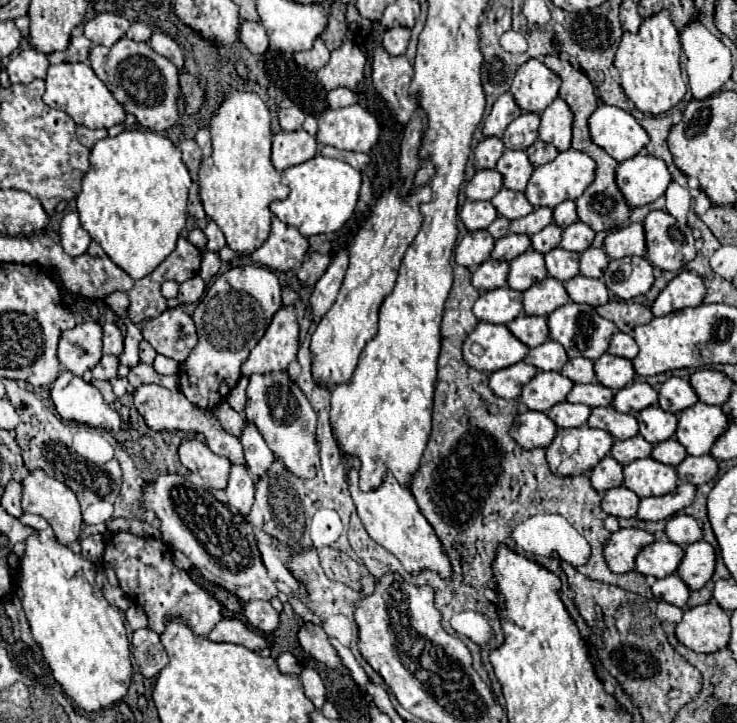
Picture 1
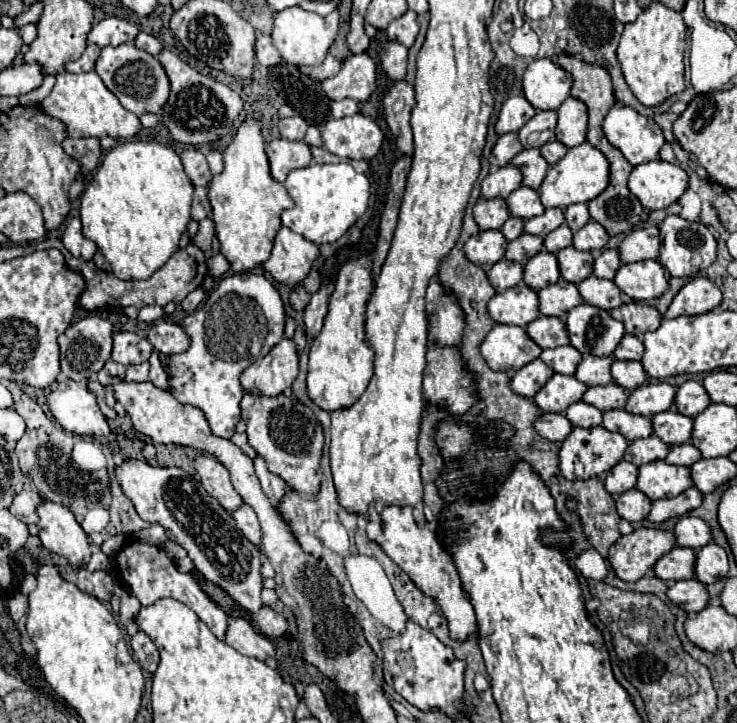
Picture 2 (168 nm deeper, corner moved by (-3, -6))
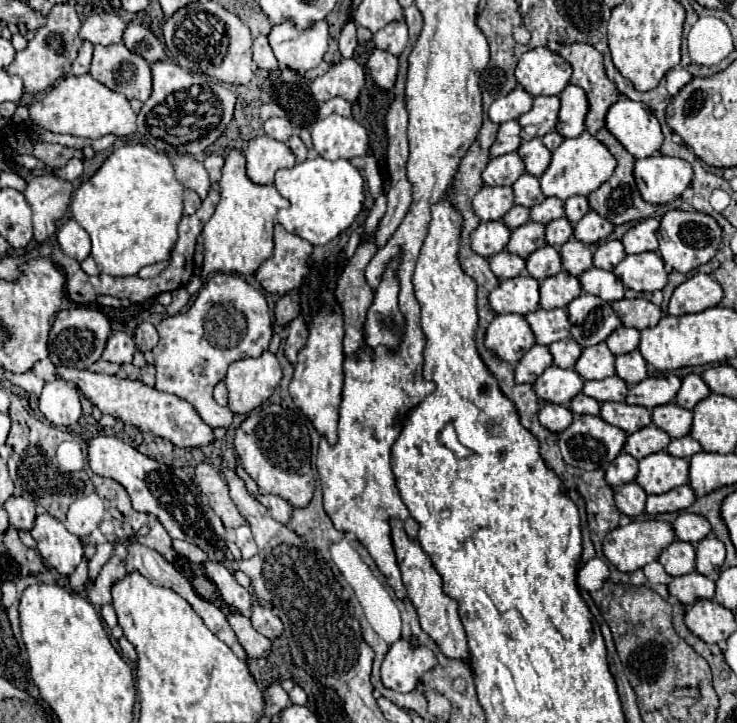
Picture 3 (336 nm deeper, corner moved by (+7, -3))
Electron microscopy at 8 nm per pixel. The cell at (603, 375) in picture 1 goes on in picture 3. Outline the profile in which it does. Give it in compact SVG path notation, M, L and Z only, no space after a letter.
M632 351L632 353L626 353L626 355L618 355L616 357L616 375L626 381L628 385L634 385L634 383L640 383L642 379L648 377L648 367L646 367L646 361L644 357L640 355L640 351Z

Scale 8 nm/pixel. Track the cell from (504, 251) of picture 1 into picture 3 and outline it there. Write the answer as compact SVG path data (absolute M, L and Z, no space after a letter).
M528 221L522 227L516 227L510 235L510 241L506 245L506 251L520 255L522 259L526 259L532 251L540 249L542 245L546 245L544 239L544 225L542 223L534 223Z

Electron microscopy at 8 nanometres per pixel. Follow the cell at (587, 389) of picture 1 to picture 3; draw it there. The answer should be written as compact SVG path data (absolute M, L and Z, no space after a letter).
M612 375L602 381L586 381L582 387L582 393L590 395L592 399L598 399L598 403L624 401L624 397L628 393L628 385L620 377Z

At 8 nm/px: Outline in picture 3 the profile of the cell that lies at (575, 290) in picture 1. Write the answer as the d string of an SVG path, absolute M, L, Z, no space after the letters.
M590 267L588 271L584 271L578 277L578 281L580 281L580 287L584 293L596 295L608 303L624 297L624 285L612 271Z

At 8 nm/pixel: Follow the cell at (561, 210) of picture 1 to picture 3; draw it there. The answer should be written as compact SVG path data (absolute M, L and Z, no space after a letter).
M570 197L564 201L564 211L566 211L566 219L570 219L570 223L576 225L590 211L588 199L586 197Z

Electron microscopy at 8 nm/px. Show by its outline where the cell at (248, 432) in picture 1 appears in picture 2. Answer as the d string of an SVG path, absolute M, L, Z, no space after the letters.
M260 456L254 460L254 468L256 468L256 476L258 476L260 484L262 484L264 494L266 494L272 502L280 502L280 500L284 498L284 490L286 490L284 480L278 478L276 474L272 474L272 472L266 468L266 464L264 464L264 460L262 460Z

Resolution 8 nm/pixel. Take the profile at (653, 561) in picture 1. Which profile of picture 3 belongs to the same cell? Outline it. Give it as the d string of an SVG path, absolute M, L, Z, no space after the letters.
M674 541L670 543L658 557L658 563L666 569L668 575L686 575L694 571L694 545L684 543L684 541Z

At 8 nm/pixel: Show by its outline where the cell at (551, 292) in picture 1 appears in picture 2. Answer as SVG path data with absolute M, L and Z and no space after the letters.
M560 278L552 286L542 288L538 296L540 296L540 314L544 316L564 316L574 306L580 306L584 302L576 284L564 278Z

